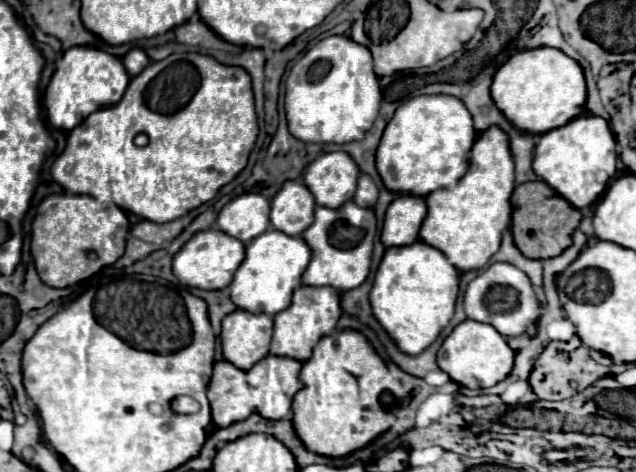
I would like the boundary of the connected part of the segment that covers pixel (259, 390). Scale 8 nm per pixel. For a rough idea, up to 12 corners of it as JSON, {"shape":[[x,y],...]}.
{"shape":[[263,357],[247,371],[253,413],[285,419],[301,363]]}

